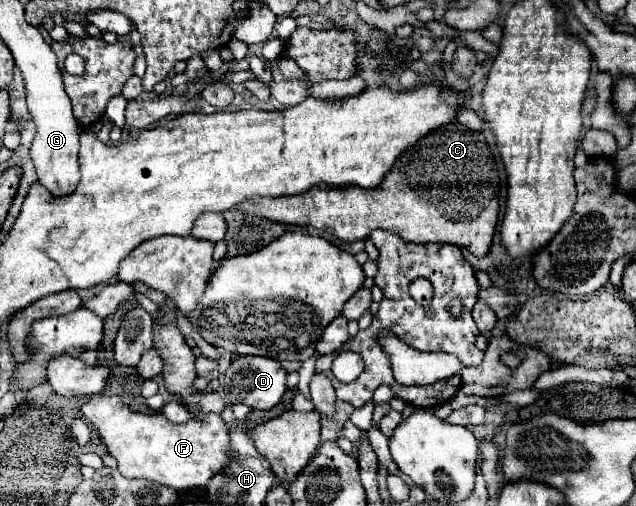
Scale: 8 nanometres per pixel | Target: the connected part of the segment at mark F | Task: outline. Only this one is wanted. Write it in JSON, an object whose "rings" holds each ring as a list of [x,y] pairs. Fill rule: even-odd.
{"rings":[[[104,394],[92,396],[86,404],[82,404],[80,412],[90,424],[94,424],[98,428],[98,434],[100,434],[108,454],[118,462],[118,470],[126,478],[144,478],[144,480],[152,480],[152,482],[158,482],[164,486],[172,486],[176,490],[184,490],[184,488],[206,486],[212,476],[216,476],[220,470],[224,470],[228,466],[230,432],[222,420],[222,416],[210,414],[204,422],[190,418],[184,424],[174,424],[174,422],[166,420],[162,414],[148,416],[148,414],[132,412],[126,404],[122,404],[122,400],[118,396],[104,396]]]}

